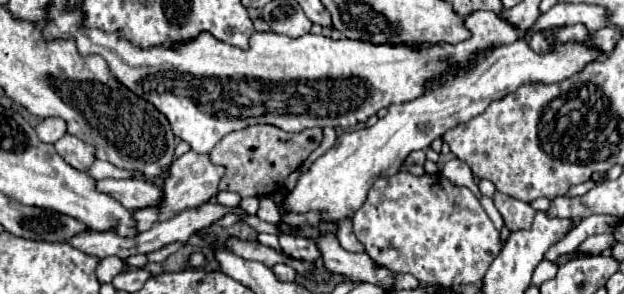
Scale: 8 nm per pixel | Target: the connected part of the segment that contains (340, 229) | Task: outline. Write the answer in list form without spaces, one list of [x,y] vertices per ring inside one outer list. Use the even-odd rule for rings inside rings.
[[[348,217],[340,219],[340,221],[334,221],[334,225],[336,225],[338,241],[346,251],[352,251],[352,253],[362,253],[364,251],[364,245],[356,239],[356,235],[352,231],[352,219],[348,219]]]

